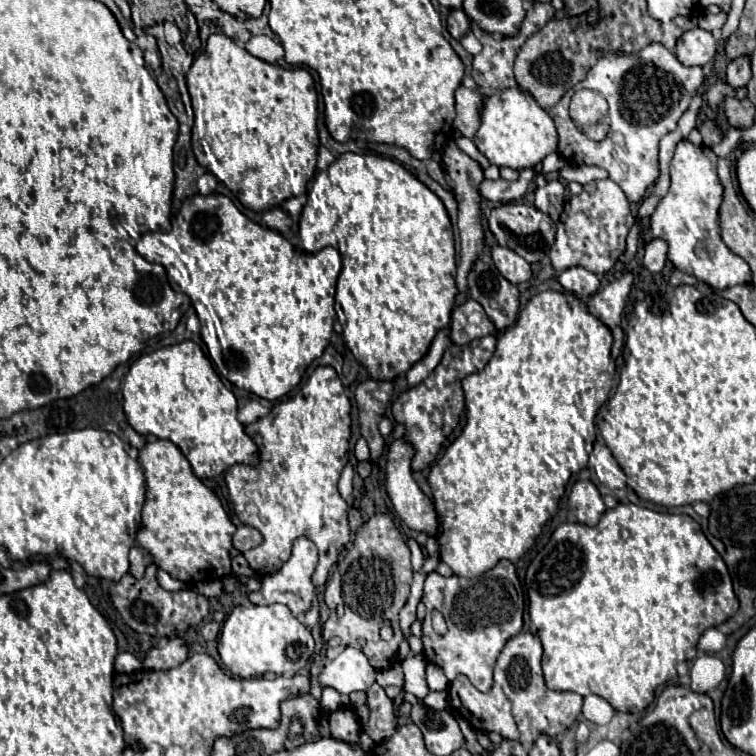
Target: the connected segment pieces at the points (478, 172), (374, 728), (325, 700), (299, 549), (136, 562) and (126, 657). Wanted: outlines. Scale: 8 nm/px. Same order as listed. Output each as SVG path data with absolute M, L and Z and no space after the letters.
M451 140L445 150L443 150L443 164L447 166L447 174L453 182L453 192L459 196L459 236L461 236L461 262L457 266L457 306L463 304L469 298L467 290L467 274L475 266L479 252L483 250L483 226L481 226L481 194L479 194L479 184L483 182L483 170L481 166L471 160L463 150L457 148L455 140Z
M377 682L366 691L366 694L370 716L363 728L373 742L377 742L377 744L387 742L397 728L393 700L387 698L385 690Z
M325 686L323 690L323 696L319 700L319 706L321 710L327 710L327 712L335 712L337 708L349 708L349 696L347 694L341 694L329 686Z
M295 540L293 544L293 554L291 558L281 566L279 572L265 576L261 582L261 588L257 592L249 594L249 600L253 604L275 604L281 602L285 606L289 606L289 610L293 612L293 616L297 614L305 614L311 608L311 602L315 598L315 586L311 582L311 574L317 566L317 546L311 540Z
M133 546L133 548L131 548L131 554L129 554L129 562L131 562L129 572L131 572L135 578L143 578L145 568L151 564L151 556L149 556L149 552L147 552L145 548Z
M121 652L117 658L115 658L115 670L117 672L123 672L123 674L131 674L131 672L137 672L141 670L143 664L129 652Z

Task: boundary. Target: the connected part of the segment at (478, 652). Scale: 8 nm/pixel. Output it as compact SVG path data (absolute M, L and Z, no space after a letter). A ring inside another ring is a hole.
M501 560L495 568L475 578L443 578L437 572L429 572L425 578L421 602L427 608L421 638L425 646L425 658L439 666L449 680L465 674L477 690L489 692L493 686L493 666L499 652L511 636L519 634L523 626L525 598L513 564L509 560ZM433 608L445 616L449 628L445 636L437 636L431 628Z

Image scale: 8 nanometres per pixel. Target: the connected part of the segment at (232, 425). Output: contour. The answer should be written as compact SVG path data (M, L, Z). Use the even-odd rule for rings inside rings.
M191 340L139 356L125 376L123 398L123 410L129 424L143 436L153 434L177 444L189 460L193 474L201 480L213 478L233 464L257 464L257 446L245 434L243 424L237 420L237 400L233 392L225 388L225 384L213 370L213 364L203 354L201 346Z

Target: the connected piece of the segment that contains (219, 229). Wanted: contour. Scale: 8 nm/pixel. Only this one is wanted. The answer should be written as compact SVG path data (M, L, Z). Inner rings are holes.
M195 194L195 196L187 198L183 202L177 218L173 220L173 230L169 230L169 232L145 232L143 238L137 244L137 252L143 254L145 260L161 264L167 270L170 286L175 291L185 292L189 296L193 308L195 308L199 320L201 320L201 338L207 344L209 356L211 356L217 372L223 378L227 378L231 384L235 384L237 388L249 390L249 392L265 398L265 400L277 400L277 398L285 396L289 390L293 390L301 382L307 366L315 358L319 358L323 354L325 346L331 340L333 324L335 324L335 308L333 308L333 304L335 304L333 302L333 298L335 298L335 284L337 284L337 276L341 272L341 254L339 254L339 250L335 250L331 246L327 246L327 248L323 248L319 252L313 252L313 254L305 252L305 250L297 250L278 231L255 224L245 214L241 214L237 210L237 206L227 196L223 196L223 194L209 194L209 196Z

